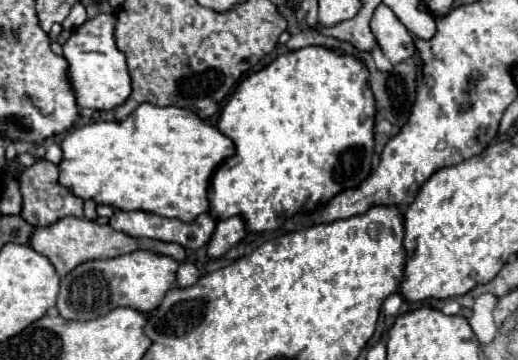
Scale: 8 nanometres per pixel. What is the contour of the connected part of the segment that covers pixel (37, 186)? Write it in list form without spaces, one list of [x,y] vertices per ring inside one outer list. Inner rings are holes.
[[[41,159],[35,165],[31,165],[29,169],[25,169],[17,177],[17,181],[21,187],[21,197],[23,197],[21,217],[27,223],[31,223],[33,227],[47,227],[69,215],[83,217],[83,201],[79,201],[79,197],[71,197],[71,193],[67,193],[67,189],[59,189],[59,185],[55,185],[55,163]]]

